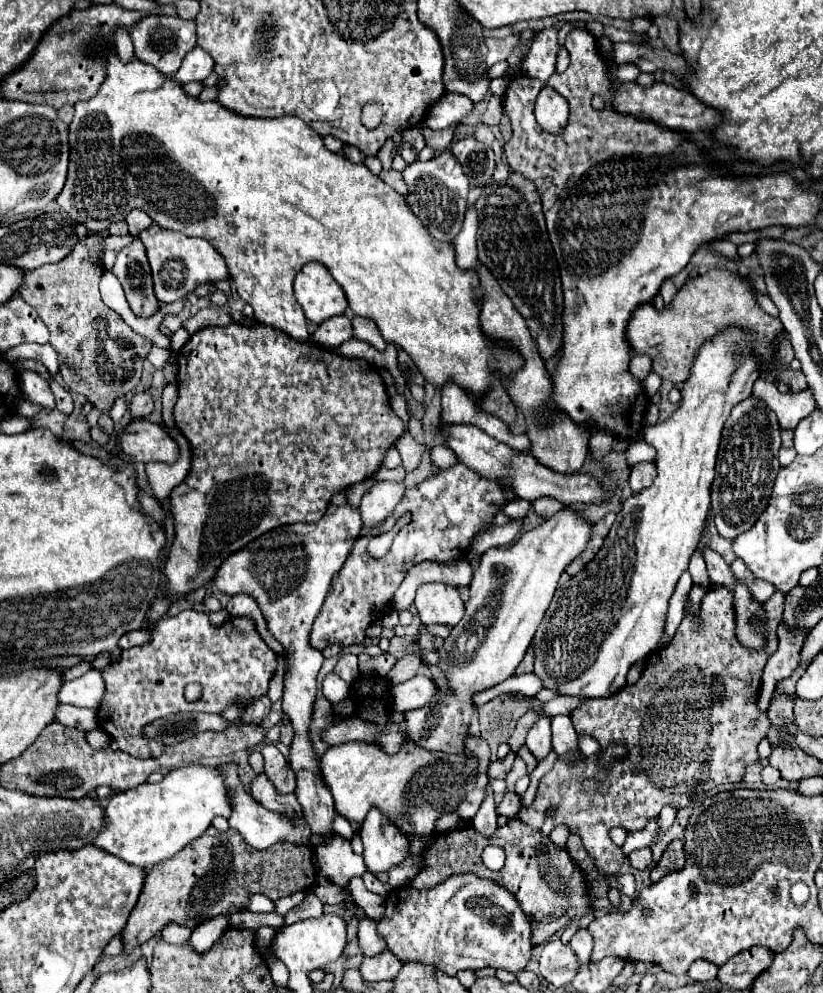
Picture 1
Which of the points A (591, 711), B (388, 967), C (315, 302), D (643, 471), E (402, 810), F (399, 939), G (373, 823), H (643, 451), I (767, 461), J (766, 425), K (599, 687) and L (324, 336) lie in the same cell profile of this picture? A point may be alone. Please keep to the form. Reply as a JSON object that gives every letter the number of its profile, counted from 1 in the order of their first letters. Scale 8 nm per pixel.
{"A":1,"B":2,"C":3,"D":4,"E":5,"F":6,"G":7,"H":8,"I":9,"J":9,"K":10,"L":11}

